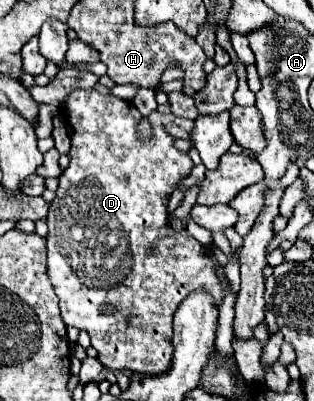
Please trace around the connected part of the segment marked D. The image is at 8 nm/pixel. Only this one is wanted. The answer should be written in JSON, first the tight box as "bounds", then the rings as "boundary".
{"bounds":[47,88,223,376],"boundary":[[[93,88],[73,90],[65,100],[65,114],[75,130],[75,138],[71,138],[69,166],[59,178],[57,196],[47,216],[47,276],[59,298],[61,318],[67,326],[89,334],[91,346],[97,350],[97,360],[107,370],[127,370],[145,376],[165,374],[173,358],[171,336],[177,306],[199,288],[213,296],[215,306],[223,302],[221,280],[203,246],[185,230],[175,232],[167,224],[167,200],[175,184],[191,172],[193,162],[173,146],[175,140],[163,130],[163,124],[175,122],[191,132],[193,120],[155,110],[149,114],[153,134],[149,140],[141,140],[137,134],[141,112],[125,100],[103,96]]]}

